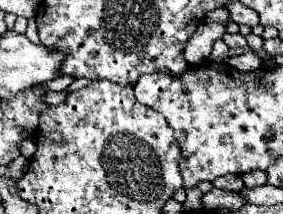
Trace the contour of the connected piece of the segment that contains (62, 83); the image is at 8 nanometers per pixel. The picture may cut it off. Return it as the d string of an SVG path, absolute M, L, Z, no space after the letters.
M61 76L57 77L53 80L47 81L45 83L40 84L39 86L45 88L47 91L63 91L68 86L70 86L74 81L75 77L71 76Z

